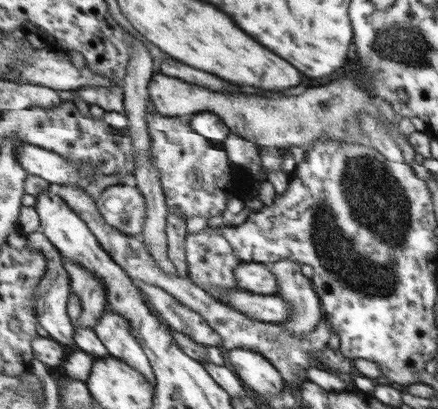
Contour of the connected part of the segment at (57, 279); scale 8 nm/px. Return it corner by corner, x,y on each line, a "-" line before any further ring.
44,231
32,233
28,236
27,246
36,249
47,256
49,271
45,273
43,281
36,287
34,293
34,308
38,314
40,325
42,325
51,335
62,344
73,345
76,343
77,327
68,312
68,305
73,292
72,277
65,267
64,255
61,250
45,235

